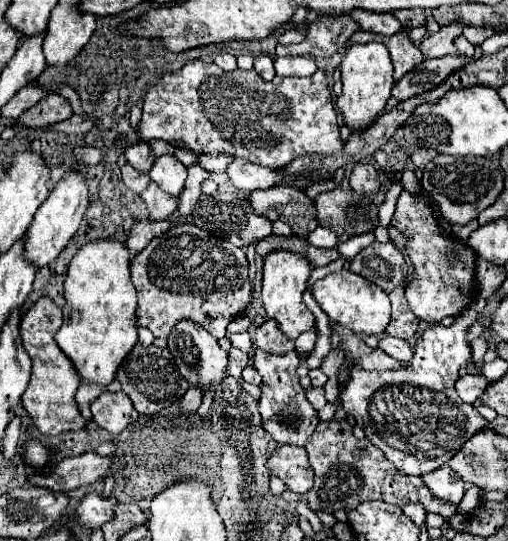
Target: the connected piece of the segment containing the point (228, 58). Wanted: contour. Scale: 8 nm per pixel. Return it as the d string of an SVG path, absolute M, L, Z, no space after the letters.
M220 53L220 55L216 55L214 63L218 67L222 67L224 71L234 71L236 69L236 57L232 53Z

